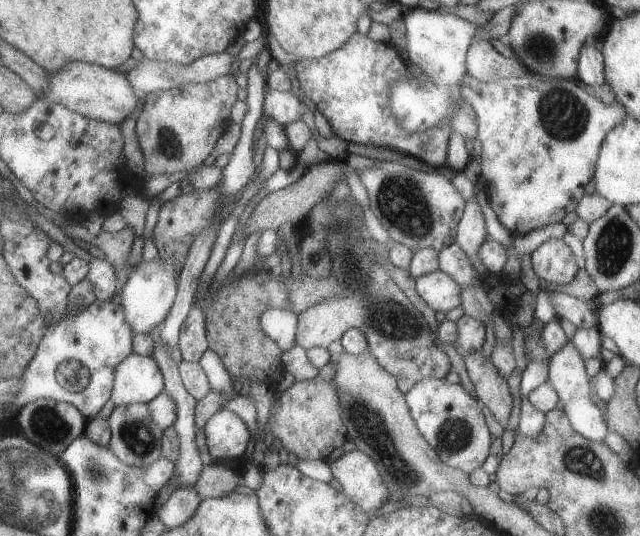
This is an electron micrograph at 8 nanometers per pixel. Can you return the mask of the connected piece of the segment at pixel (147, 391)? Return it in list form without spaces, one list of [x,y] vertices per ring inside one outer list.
[[[129,354],[113,372],[109,400],[114,406],[148,403],[163,391],[160,369],[150,356]]]

